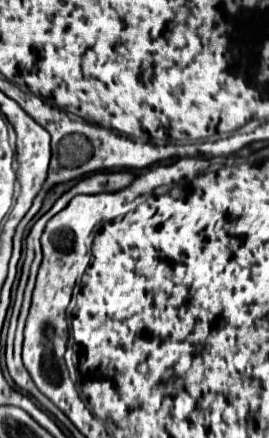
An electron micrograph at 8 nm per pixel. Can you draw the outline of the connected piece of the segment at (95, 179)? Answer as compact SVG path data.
M98 172L78 180L68 192L64 192L52 208L45 213L31 228L29 235L42 235L46 223L58 212L68 206L68 202L78 194L100 194L100 192L116 192L126 188L134 180L132 172Z

